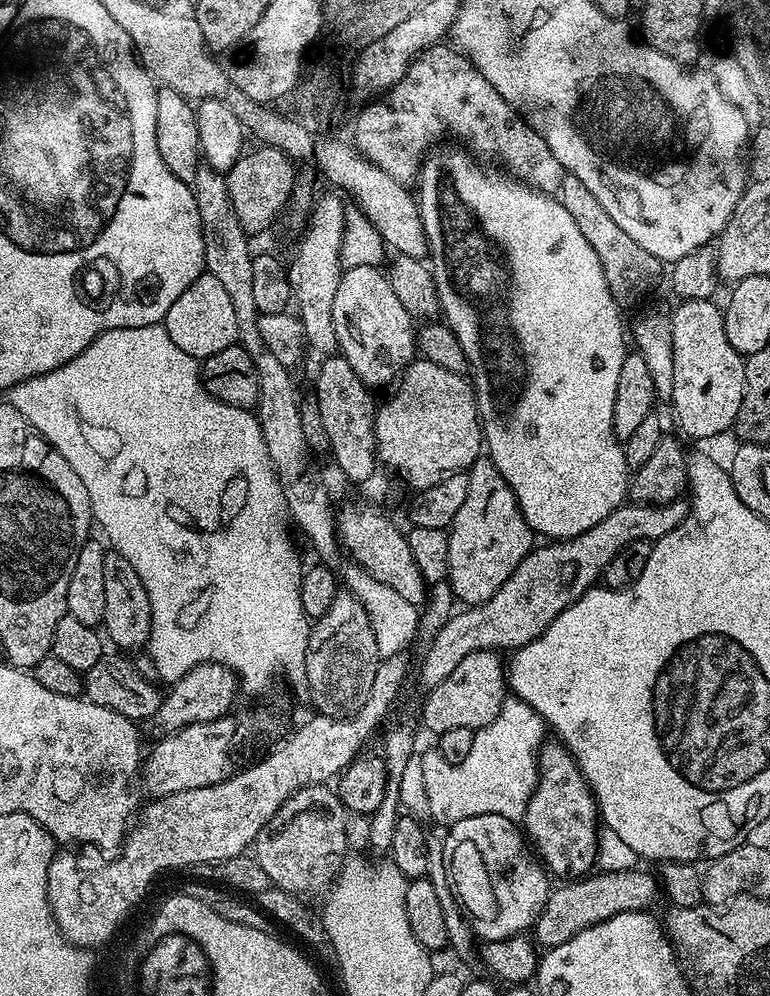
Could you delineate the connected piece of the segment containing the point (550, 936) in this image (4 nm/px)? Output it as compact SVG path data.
M633 870L631 872L602 872L585 875L583 878L564 882L561 888L553 887L546 898L546 906L542 906L542 914L538 914L534 925L534 940L541 949L557 948L562 942L570 942L574 934L602 922L606 918L614 918L627 912L643 912L651 909L658 896L658 880L648 872Z

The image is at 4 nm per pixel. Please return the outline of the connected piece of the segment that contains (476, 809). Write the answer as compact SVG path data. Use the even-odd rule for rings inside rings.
M509 695L498 710L498 718L484 728L475 729L474 746L470 746L470 755L462 758L462 762L451 764L442 758L440 752L429 750L420 760L420 780L424 783L429 814L443 826L454 825L462 818L474 818L478 814L498 814L507 820L523 821L526 806L536 789L538 757L545 739L544 732L546 725L537 712L525 700Z

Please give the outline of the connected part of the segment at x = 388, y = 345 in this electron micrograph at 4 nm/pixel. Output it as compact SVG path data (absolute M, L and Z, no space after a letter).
M363 264L347 269L334 293L332 314L339 351L369 389L376 390L379 384L391 385L417 355L413 318L398 302L387 275L379 267Z

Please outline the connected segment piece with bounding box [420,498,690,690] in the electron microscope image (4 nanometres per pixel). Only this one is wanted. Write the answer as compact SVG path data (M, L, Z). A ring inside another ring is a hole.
M684 498L672 500L669 504L650 505L625 502L610 514L606 514L606 518L602 518L602 522L598 522L582 534L572 536L568 540L541 543L544 544L541 548L540 545L533 547L532 551L526 554L526 558L522 558L522 562L518 562L514 574L510 574L510 578L506 578L506 582L502 582L502 586L489 600L460 610L464 612L457 611L448 619L446 626L442 626L442 630L438 630L434 642L430 642L430 646L423 649L422 652L424 661L420 664L421 686L424 687L424 690L431 690L437 688L442 682L446 682L446 678L450 678L454 666L458 666L458 662L462 662L462 658L466 658L466 654L483 650L505 650L504 648L515 650L536 640L550 626L550 622L554 622L554 618L558 618L558 614L562 610L566 610L569 604L582 598L582 594L601 579L610 558L614 558L614 554L618 554L618 550L625 548L631 540L651 540L653 542L660 540L666 534L670 534L670 530L674 530L674 526L681 524L688 516L689 511L689 501Z

